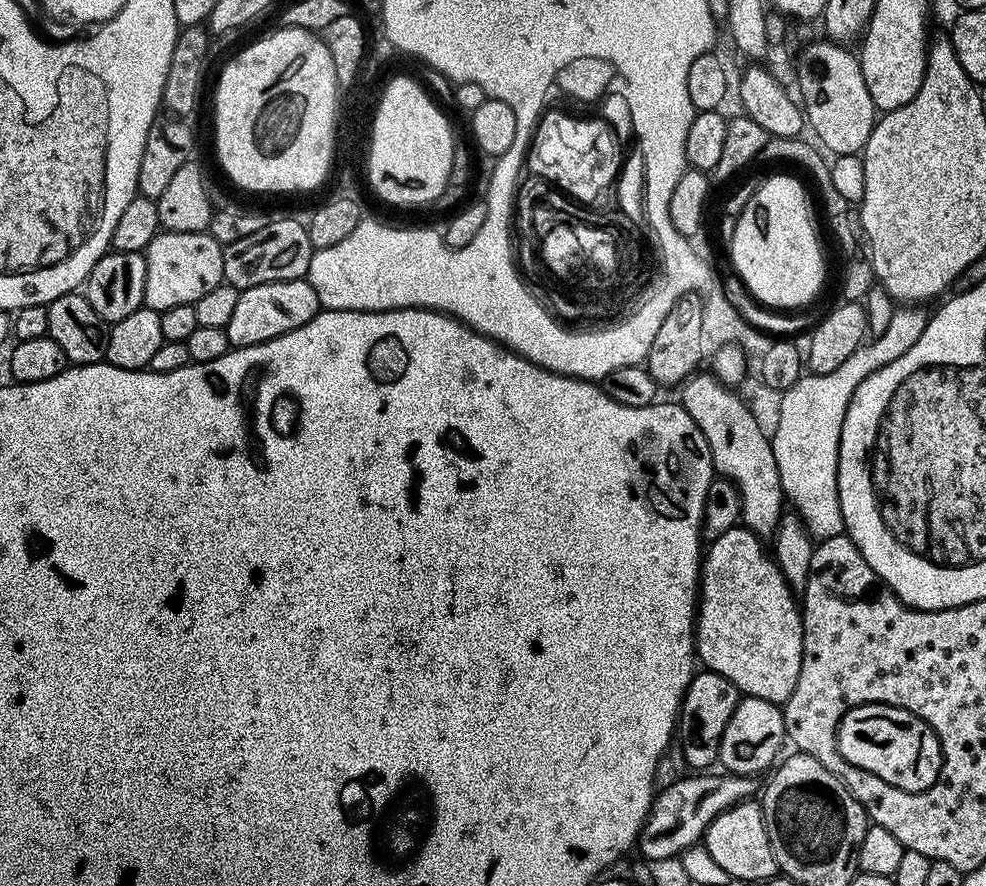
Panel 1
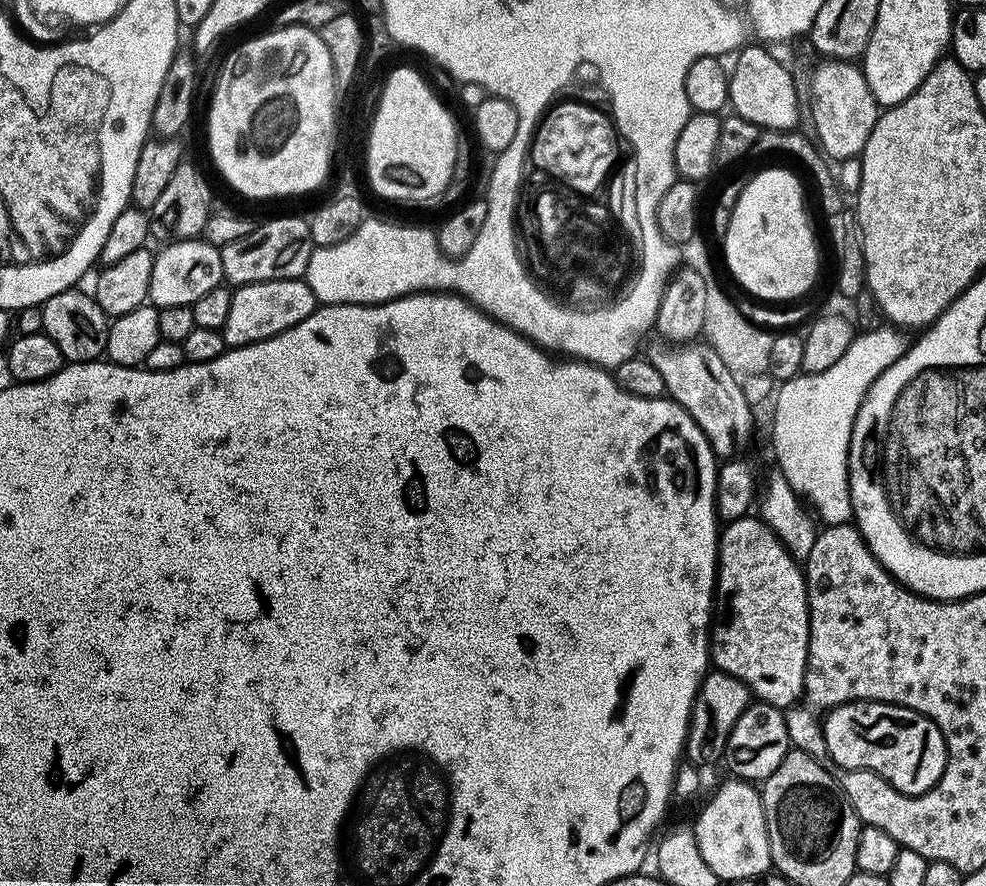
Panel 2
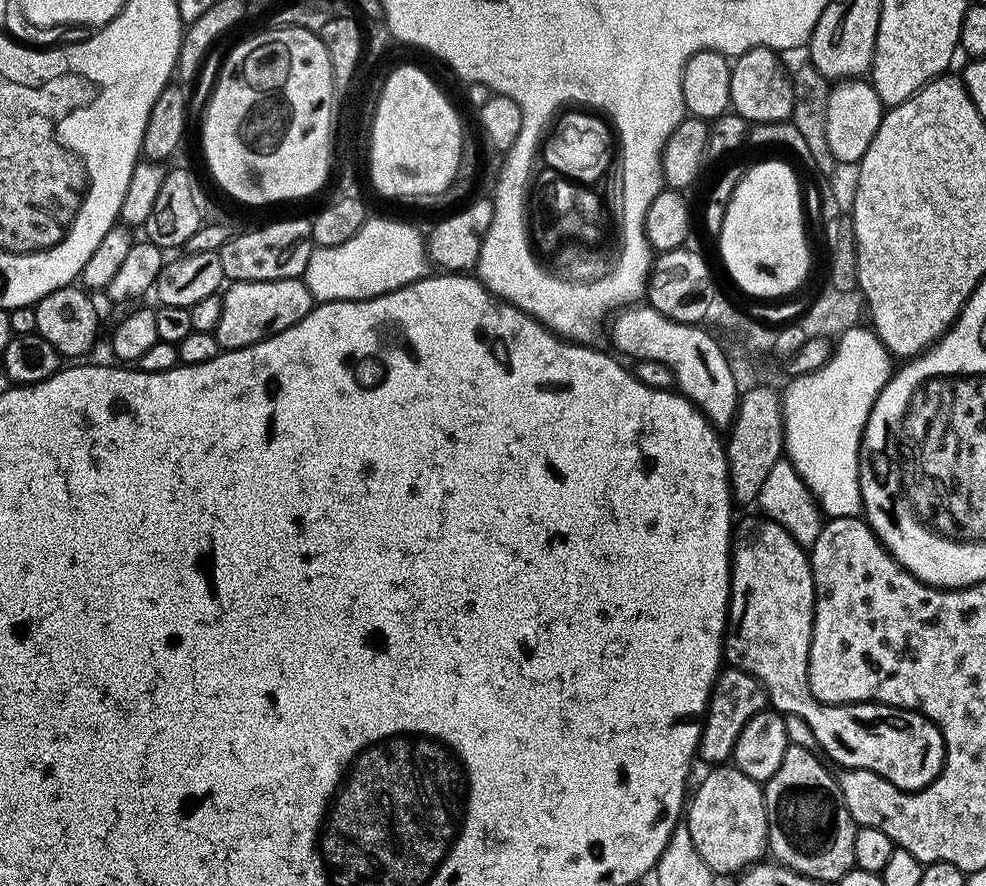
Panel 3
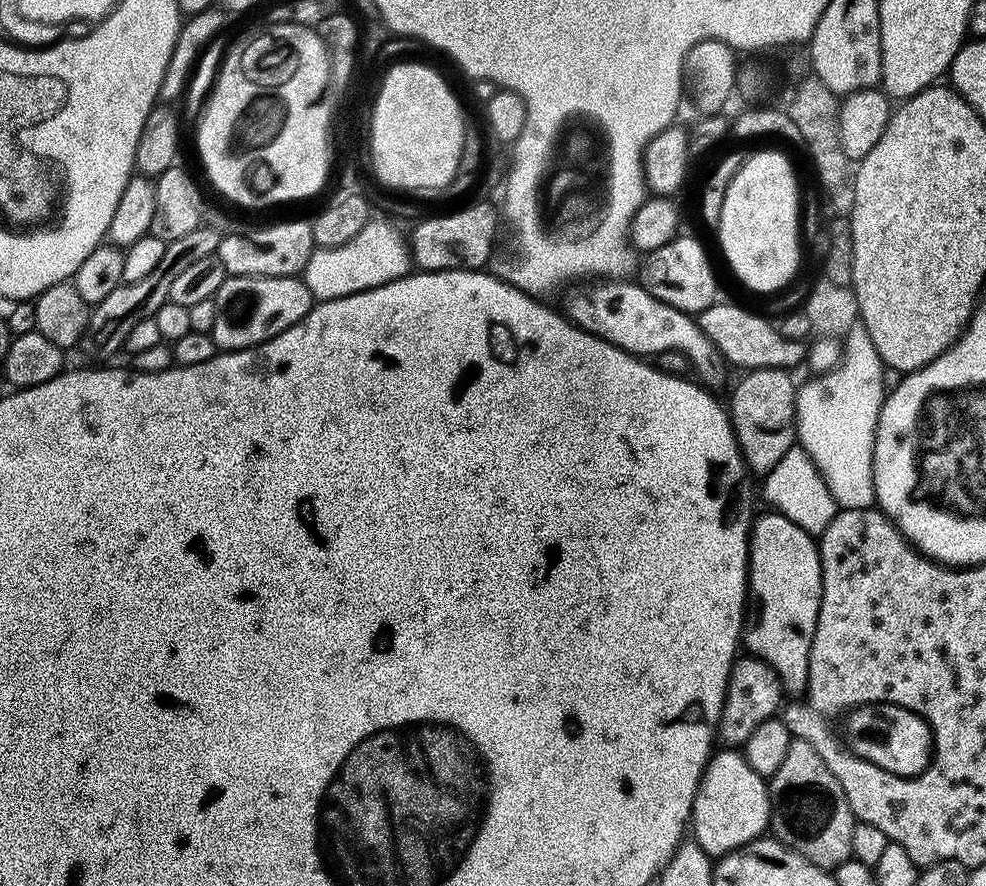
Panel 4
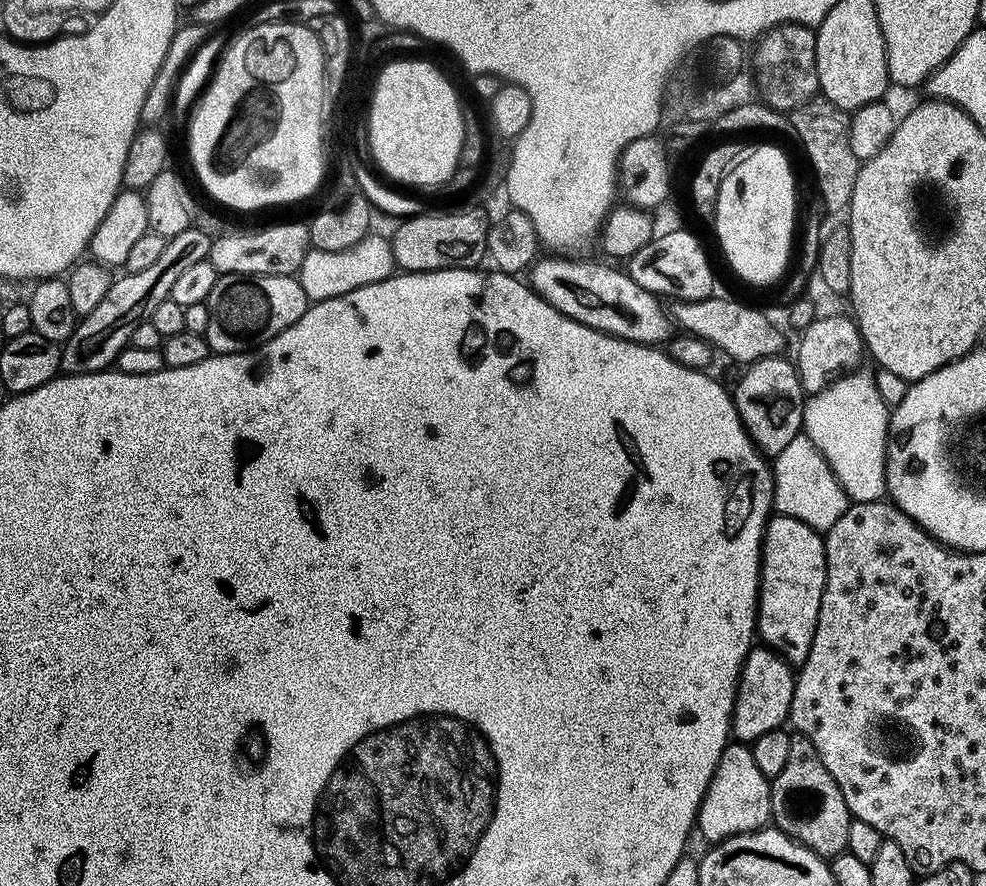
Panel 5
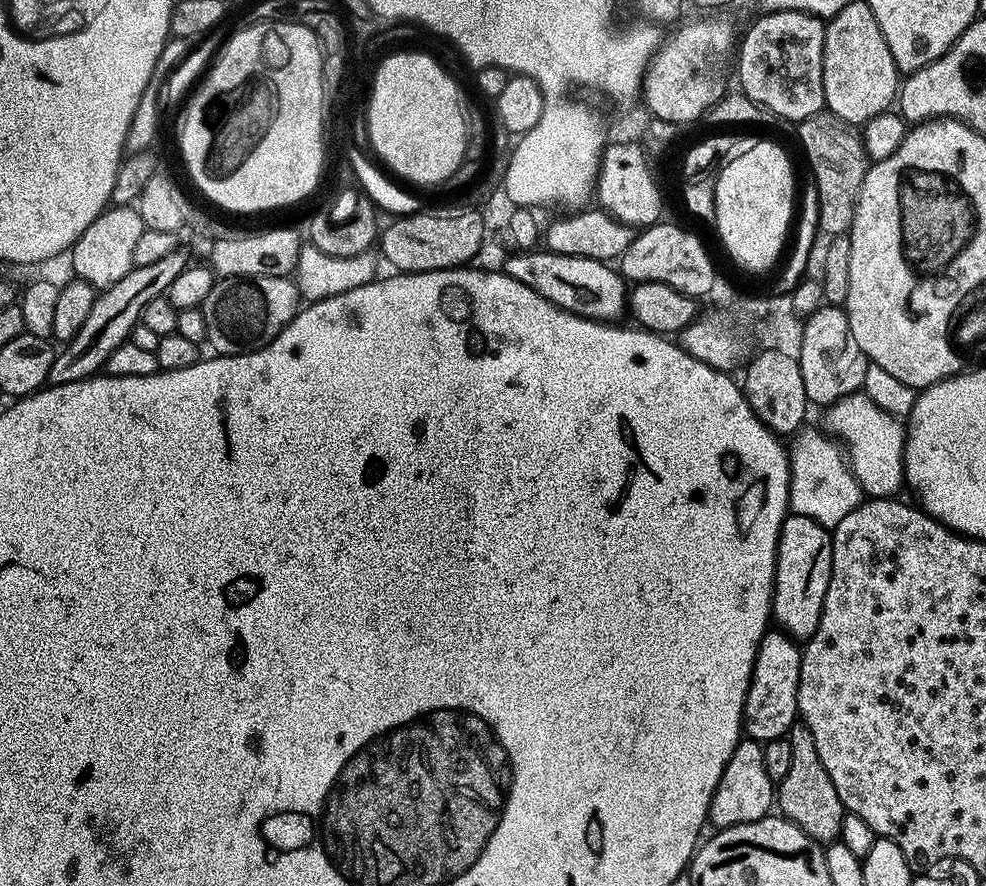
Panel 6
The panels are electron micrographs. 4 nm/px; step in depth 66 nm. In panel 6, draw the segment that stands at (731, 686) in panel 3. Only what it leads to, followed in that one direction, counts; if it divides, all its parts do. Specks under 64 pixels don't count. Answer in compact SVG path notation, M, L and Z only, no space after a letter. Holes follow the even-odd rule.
M769 630L764 633L744 703L742 732L747 739L761 742L782 740L797 723L801 655L801 645L783 631Z

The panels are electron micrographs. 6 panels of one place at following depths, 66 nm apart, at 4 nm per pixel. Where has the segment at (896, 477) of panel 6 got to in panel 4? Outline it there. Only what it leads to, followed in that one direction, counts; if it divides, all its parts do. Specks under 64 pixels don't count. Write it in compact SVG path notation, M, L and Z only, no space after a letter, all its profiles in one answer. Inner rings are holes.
M857 322L842 340L843 352L840 362L835 368L823 375L813 375L799 385L796 394L796 439L799 447L812 459L817 470L822 474L834 502L841 509L862 510L875 505L874 470L874 438L878 426L878 414L884 405L886 385L883 372L886 367L880 359L878 350L874 350L874 342L870 342L870 334L864 325Z

